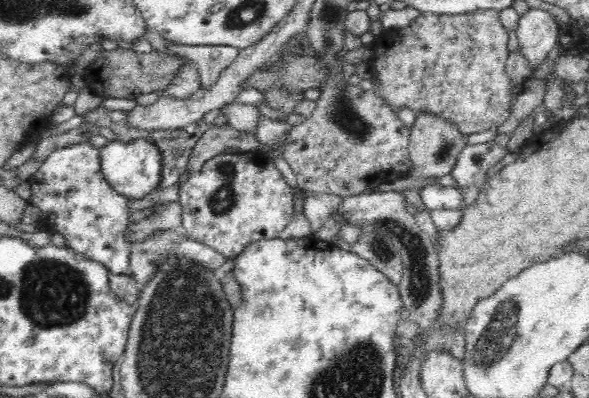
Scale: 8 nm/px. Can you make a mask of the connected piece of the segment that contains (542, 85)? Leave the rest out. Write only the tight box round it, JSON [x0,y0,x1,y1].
[499,76,546,134]

